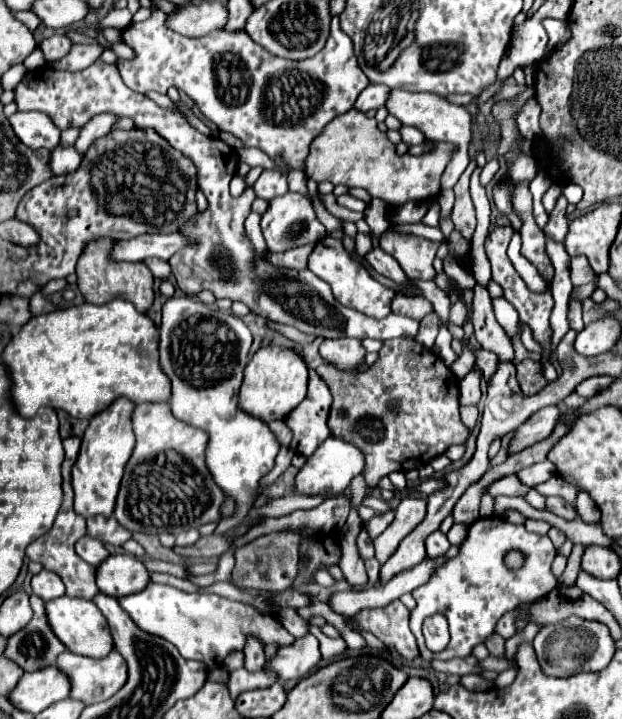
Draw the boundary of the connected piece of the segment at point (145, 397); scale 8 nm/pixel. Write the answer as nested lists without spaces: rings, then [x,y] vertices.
[[[114,299],[104,305],[82,303],[78,307],[72,305],[62,311],[32,317],[4,347],[2,363],[12,381],[12,405],[22,417],[34,417],[40,407],[52,407],[64,409],[78,419],[90,419],[118,395],[126,395],[134,403],[168,401],[170,397],[170,379],[166,379],[158,365],[158,329],[148,315],[138,313],[126,299]]]

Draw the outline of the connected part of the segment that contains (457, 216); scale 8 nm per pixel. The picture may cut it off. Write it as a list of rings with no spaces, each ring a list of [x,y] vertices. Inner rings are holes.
[[[470,163],[466,167],[466,171],[460,175],[458,183],[454,185],[454,193],[456,193],[456,203],[452,209],[452,221],[454,221],[454,229],[464,237],[464,239],[472,239],[474,229],[476,229],[476,213],[474,213],[474,205],[472,205],[472,197],[470,197],[470,175],[474,171],[474,163]]]

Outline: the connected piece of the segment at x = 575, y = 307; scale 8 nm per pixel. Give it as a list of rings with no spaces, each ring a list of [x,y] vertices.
[[[570,296],[569,299],[569,311],[568,311],[568,322],[571,329],[575,331],[581,331],[585,324],[582,319],[582,304],[578,299],[574,299]]]

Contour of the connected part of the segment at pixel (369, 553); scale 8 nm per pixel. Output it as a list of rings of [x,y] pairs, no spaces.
[[[362,529],[360,535],[358,535],[358,549],[360,549],[362,559],[372,559],[374,557],[374,545],[372,545],[372,539],[370,539],[366,529]]]

